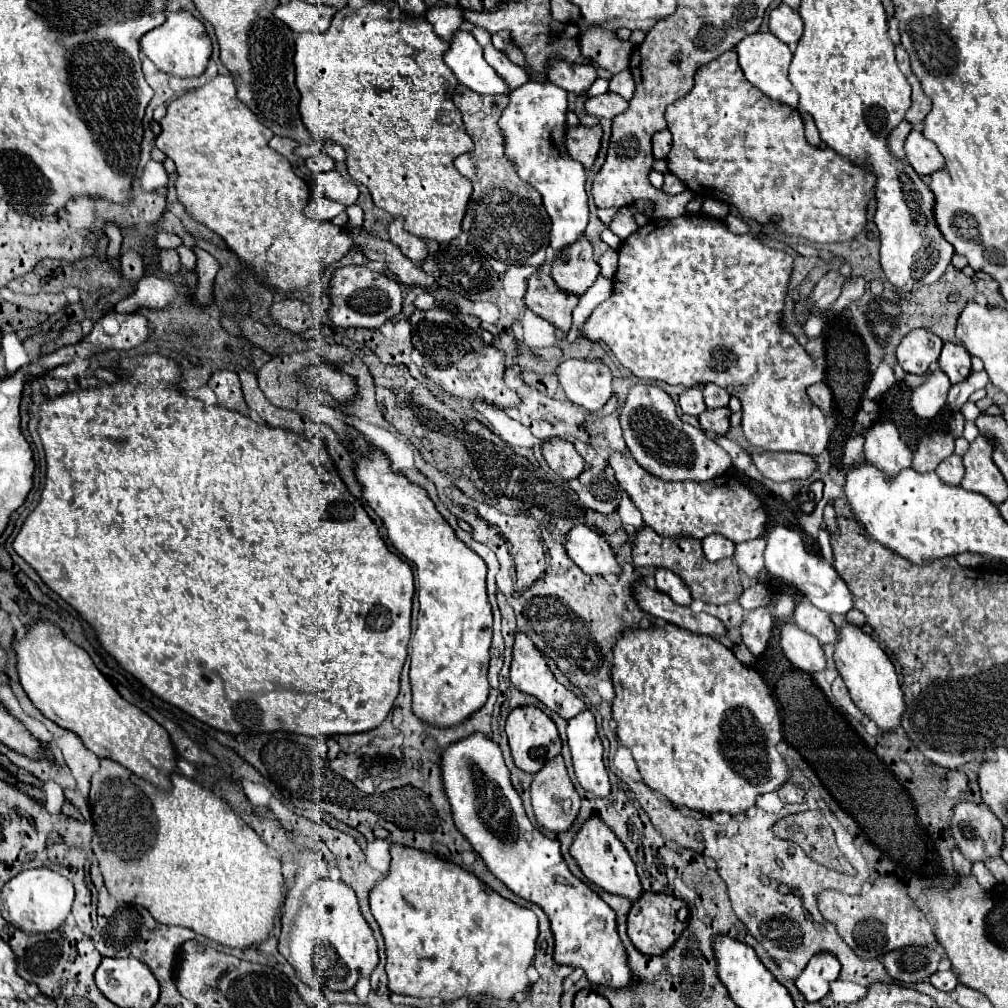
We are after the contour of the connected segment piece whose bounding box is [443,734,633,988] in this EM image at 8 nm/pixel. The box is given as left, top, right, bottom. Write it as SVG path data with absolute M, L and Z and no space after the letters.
M483 734L455 742L455 746L443 754L443 780L459 832L513 894L535 902L547 914L555 940L555 962L583 968L595 986L631 986L633 980L627 968L627 954L617 934L615 912L597 892L569 872L559 842L545 838L529 822L523 802L509 782L501 748Z

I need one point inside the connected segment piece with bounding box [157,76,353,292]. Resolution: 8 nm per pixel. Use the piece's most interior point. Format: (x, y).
(228, 178)

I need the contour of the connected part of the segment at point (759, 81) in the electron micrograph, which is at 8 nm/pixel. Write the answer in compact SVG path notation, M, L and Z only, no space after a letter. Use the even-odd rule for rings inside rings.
M757 32L757 34L751 34L745 40L741 40L735 46L735 50L739 54L739 66L743 68L745 78L755 88L759 88L765 96L769 96L769 98L773 98L777 102L783 102L783 104L789 104L791 108L797 108L799 94L797 94L795 86L787 78L787 70L789 70L789 64L791 64L791 50L789 50L789 46L785 42L781 42L771 32Z

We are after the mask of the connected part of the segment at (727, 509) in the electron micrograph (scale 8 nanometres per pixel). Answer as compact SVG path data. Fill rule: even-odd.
M613 452L607 466L613 468L617 482L641 510L643 520L659 524L659 536L703 540L709 534L723 534L731 542L741 544L763 534L767 514L761 500L733 476L717 476L705 484L695 480L667 482L643 470L631 454L621 452Z

